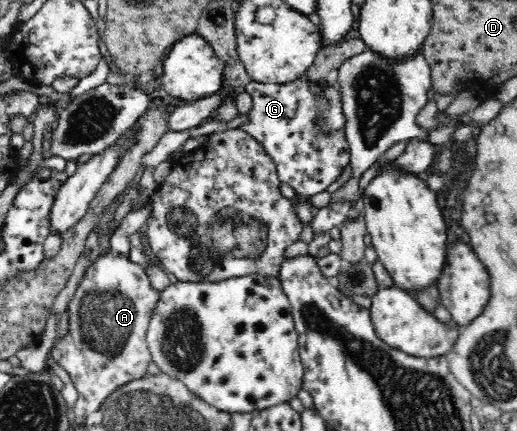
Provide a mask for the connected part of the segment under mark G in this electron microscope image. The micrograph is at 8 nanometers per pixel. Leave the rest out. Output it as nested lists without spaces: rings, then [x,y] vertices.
[[[305,79],[282,84],[264,84],[252,81],[245,89],[253,100],[248,111],[248,124],[240,127],[254,137],[273,158],[274,166],[282,183],[289,185],[301,195],[297,197],[297,215],[303,225],[311,223],[311,199],[307,195],[325,192],[327,187],[339,179],[339,175],[350,165],[349,144],[345,138],[345,116],[341,110],[339,91],[331,85],[323,91]]]

